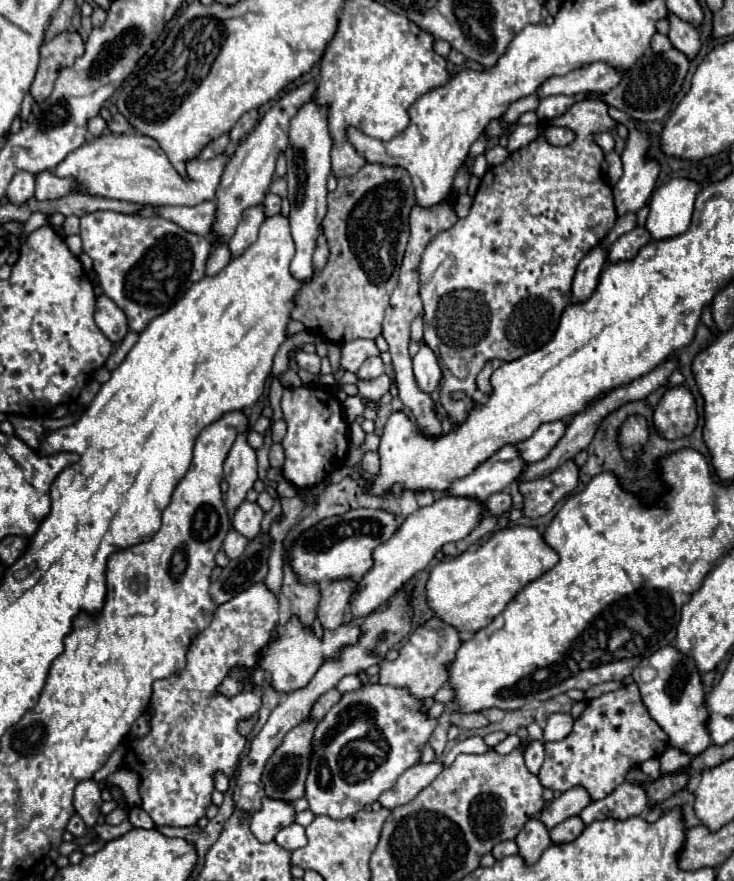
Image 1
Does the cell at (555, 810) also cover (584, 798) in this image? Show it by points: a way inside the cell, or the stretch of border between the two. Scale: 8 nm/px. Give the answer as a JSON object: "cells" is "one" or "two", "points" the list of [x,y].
{"cells":"one","points":[[569,798]]}

